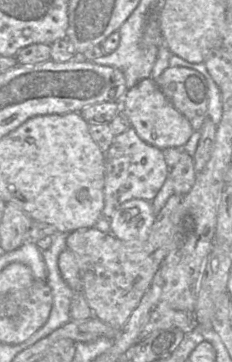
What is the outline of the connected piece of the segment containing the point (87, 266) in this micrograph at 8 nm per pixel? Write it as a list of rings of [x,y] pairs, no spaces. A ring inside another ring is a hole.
[[[173,193],[169,197],[165,206],[157,213],[145,241],[123,241],[112,233],[103,233],[94,227],[68,233],[66,246],[75,254],[82,281],[82,293],[96,318],[117,330],[121,330],[127,323],[150,288],[167,253],[172,215],[183,196]]]

